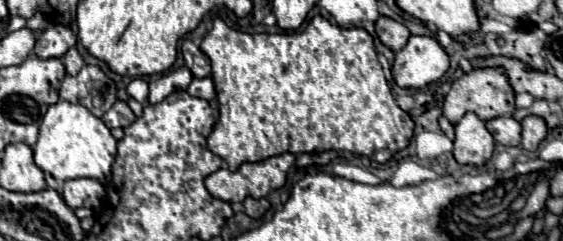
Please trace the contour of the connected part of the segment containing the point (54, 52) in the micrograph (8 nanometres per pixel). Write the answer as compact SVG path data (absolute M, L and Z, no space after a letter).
M51 24L47 30L43 30L37 36L35 54L39 58L61 58L75 44L77 44L77 36L71 32L71 28L63 24Z

